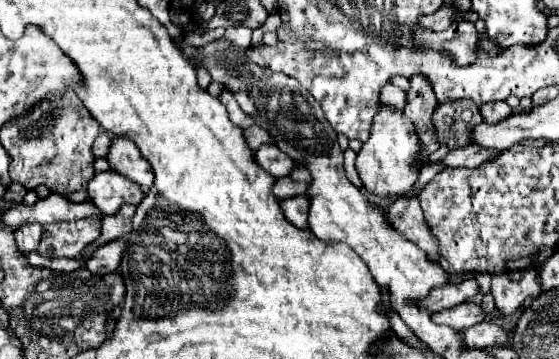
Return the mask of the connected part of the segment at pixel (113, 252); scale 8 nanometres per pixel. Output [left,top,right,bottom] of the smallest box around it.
[86,238,124,274]

